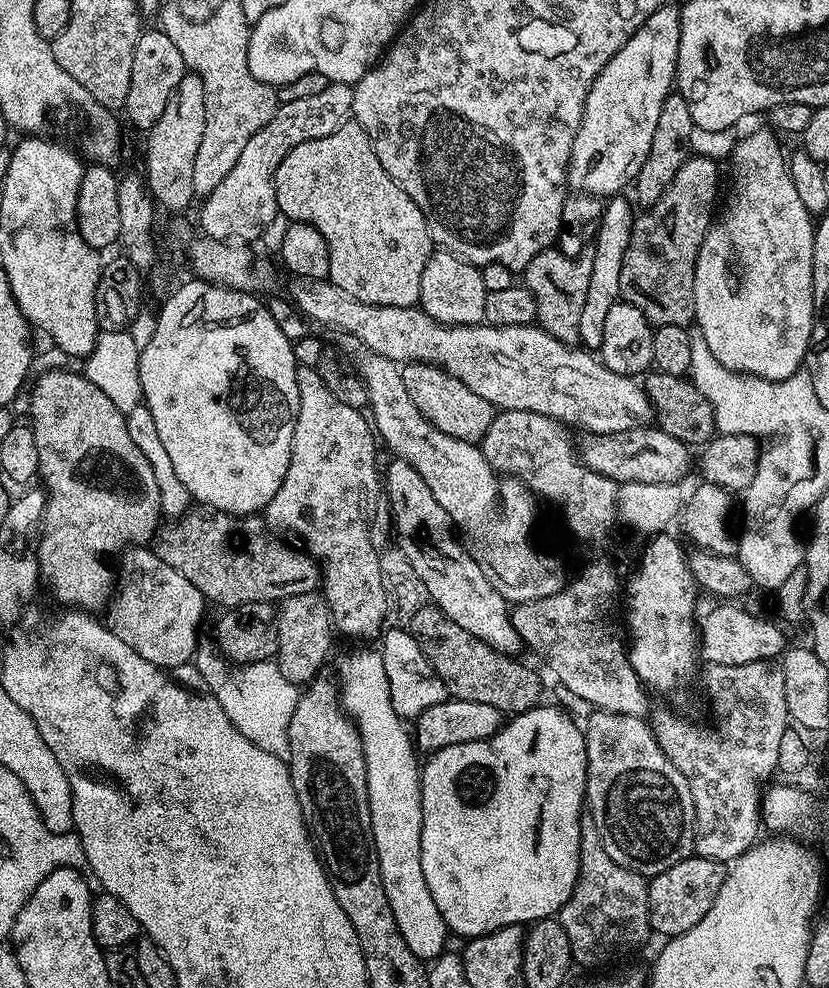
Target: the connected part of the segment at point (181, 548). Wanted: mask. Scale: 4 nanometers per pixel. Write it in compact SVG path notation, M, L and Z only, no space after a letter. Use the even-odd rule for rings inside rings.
M196 506L157 531L154 551L162 558L162 562L174 566L178 574L190 578L190 582L198 586L205 601L212 603L213 600L214 603L221 604L221 609L224 610L259 600L277 602L283 596L295 598L304 596L307 592L316 592L322 582L321 565L307 551L299 547L291 548L286 541L279 540L275 535L279 536L266 527L259 515L232 516L228 512L218 512L215 508Z

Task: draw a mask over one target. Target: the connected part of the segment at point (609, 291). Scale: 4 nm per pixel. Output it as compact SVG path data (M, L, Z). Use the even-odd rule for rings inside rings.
M617 194L604 205L604 213L600 219L600 229L596 231L594 247L590 252L592 269L590 270L590 287L586 290L586 302L582 306L582 322L578 322L580 331L579 343L585 349L599 349L604 341L602 329L606 327L606 314L610 314L610 306L621 299L620 283L622 282L622 258L626 258L626 246L630 246L630 234L634 211L624 201L623 195Z

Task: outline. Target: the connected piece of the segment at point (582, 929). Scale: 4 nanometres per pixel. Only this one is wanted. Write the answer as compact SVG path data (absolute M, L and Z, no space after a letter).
M591 822L580 825L580 881L572 897L561 906L558 919L569 934L575 963L584 968L600 968L634 951L652 932L648 880L606 854L600 831Z

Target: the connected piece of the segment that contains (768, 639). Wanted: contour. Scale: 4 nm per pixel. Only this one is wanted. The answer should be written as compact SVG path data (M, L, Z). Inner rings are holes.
M720 602L717 608L712 608L708 613L701 615L698 620L698 652L701 657L708 659L709 665L742 666L746 662L759 660L775 661L785 651L784 632L772 620L763 620L744 608L739 608L736 602Z

